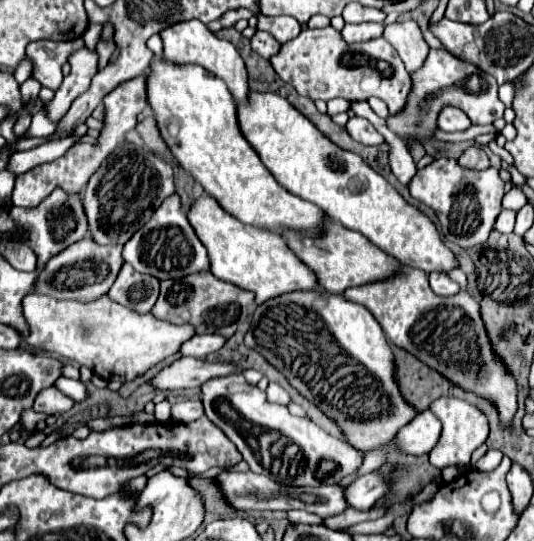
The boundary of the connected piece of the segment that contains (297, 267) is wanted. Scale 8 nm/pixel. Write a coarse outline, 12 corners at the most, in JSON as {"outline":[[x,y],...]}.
{"outline":[[207,193],[187,219],[211,273],[257,305],[317,287],[281,233],[253,229]]}

